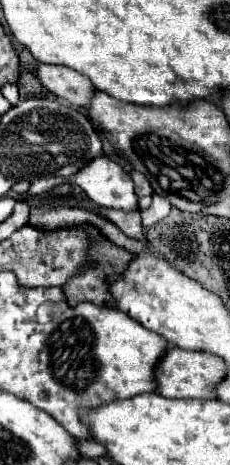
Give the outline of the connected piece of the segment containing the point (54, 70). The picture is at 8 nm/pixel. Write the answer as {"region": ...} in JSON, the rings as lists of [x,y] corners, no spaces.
{"region":[[[40,64],[38,78],[44,84],[44,88],[48,88],[52,94],[68,100],[72,106],[78,106],[78,108],[88,108],[96,92],[90,78],[80,76],[78,72],[64,66]]]}

